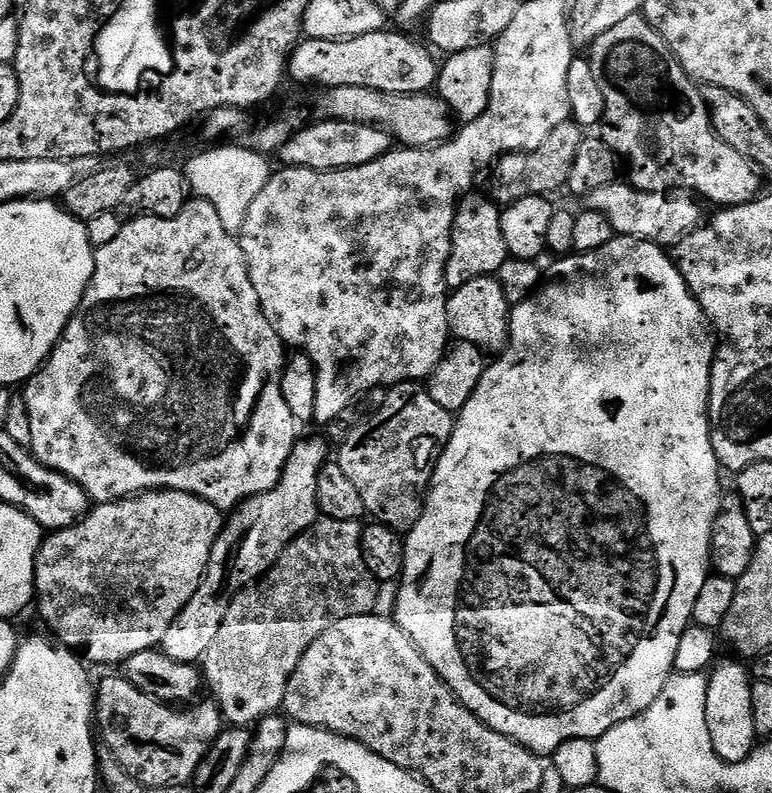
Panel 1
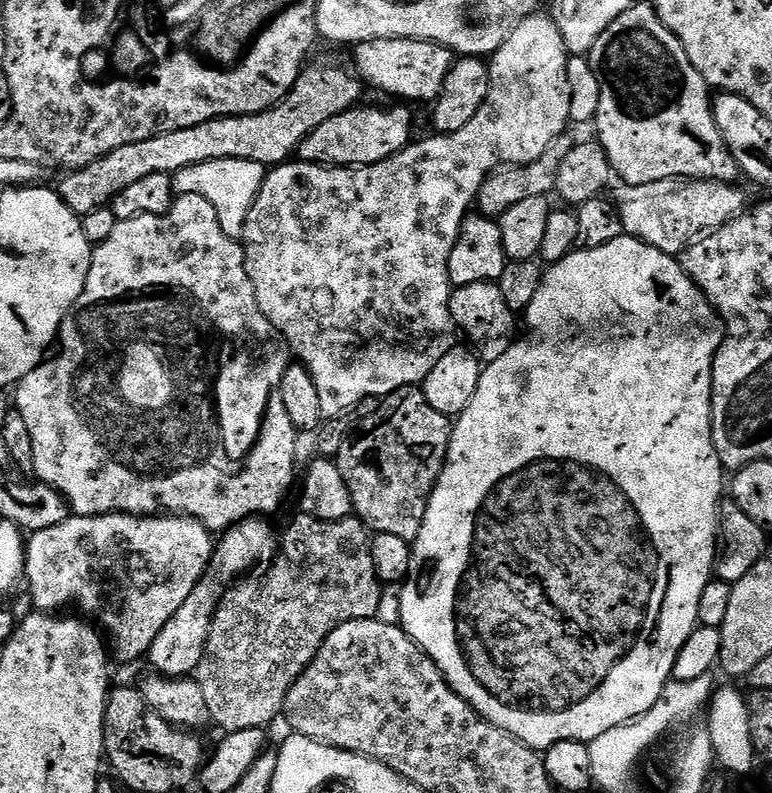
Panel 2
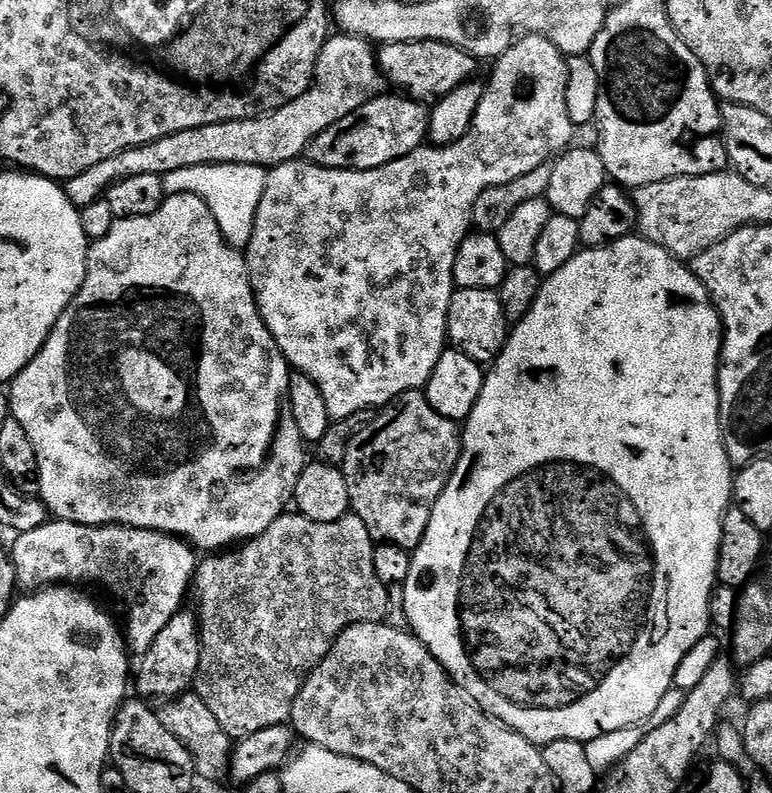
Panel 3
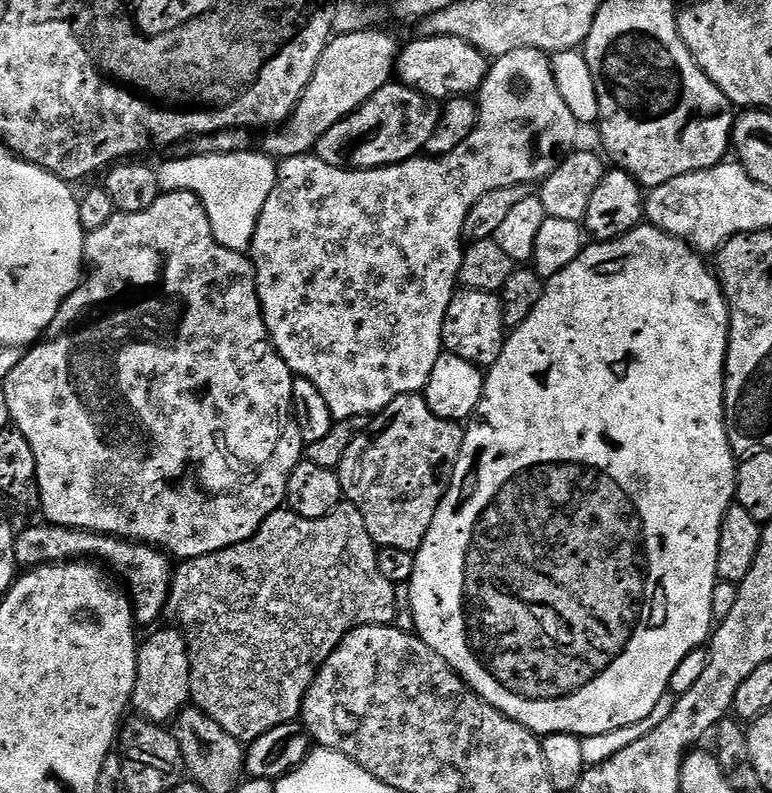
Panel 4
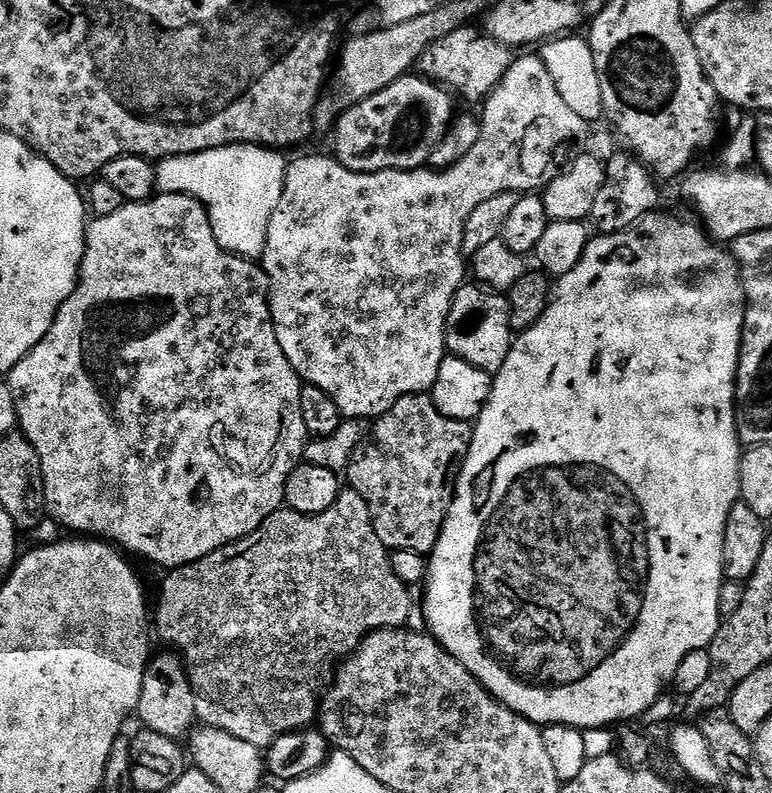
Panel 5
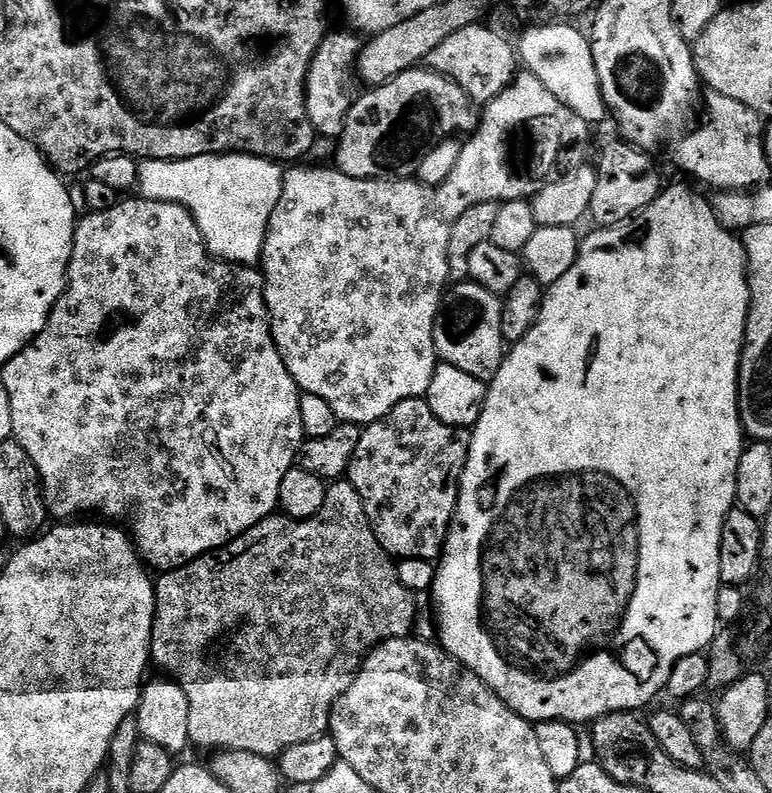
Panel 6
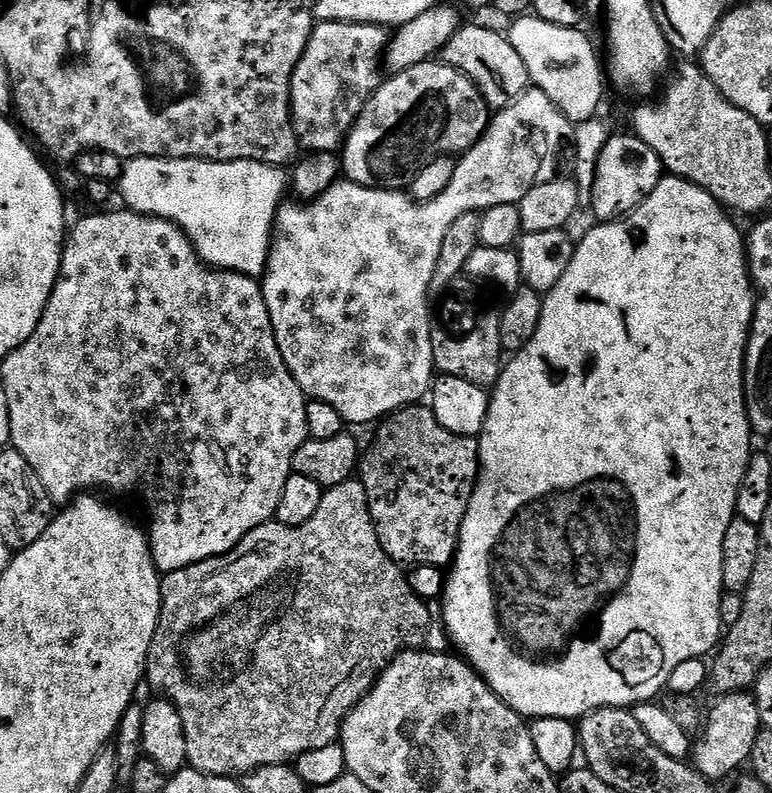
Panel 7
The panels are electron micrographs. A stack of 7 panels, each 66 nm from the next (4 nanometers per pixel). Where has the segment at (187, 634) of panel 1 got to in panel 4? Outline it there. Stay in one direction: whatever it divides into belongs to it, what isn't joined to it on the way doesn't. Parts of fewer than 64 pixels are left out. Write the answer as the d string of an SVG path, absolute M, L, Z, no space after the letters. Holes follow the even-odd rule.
M167 626L139 645L136 653L136 685L132 691L131 707L137 717L152 724L167 725L176 715L189 707L192 695L192 671L188 657L188 644L184 633Z

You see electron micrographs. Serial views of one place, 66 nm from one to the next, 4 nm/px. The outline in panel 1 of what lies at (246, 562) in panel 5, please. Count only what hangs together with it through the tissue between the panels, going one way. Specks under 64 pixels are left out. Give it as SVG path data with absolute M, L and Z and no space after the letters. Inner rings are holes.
M327 518L317 519L298 538L294 538L286 546L286 550L278 558L278 562L273 566L271 572L263 577L255 586L243 591L232 604L228 607L228 612L224 615L222 626L218 630L218 638L214 638L214 646L210 646L208 655L202 661L202 680L203 683L212 690L211 697L216 701L216 705L220 708L220 715L229 725L232 726L255 726L259 724L262 718L279 713L284 706L284 691L290 682L290 678L294 674L294 670L298 666L298 662L302 662L302 654L306 654L306 650L314 642L314 638L318 638L318 634L322 634L326 630L330 630L330 626L334 626L334 622L342 622L342 618L350 618L355 620L358 616L367 616L375 613L376 603L378 602L378 590L380 584L374 578L374 574L370 574L370 566L366 566L366 558L362 558L362 534L364 533L361 521L359 520L329 520Z

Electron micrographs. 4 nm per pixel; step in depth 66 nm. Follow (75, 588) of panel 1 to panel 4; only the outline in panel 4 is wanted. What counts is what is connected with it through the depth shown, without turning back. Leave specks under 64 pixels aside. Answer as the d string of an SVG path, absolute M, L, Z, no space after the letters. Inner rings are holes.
M47 522L41 525L41 528L21 531L16 537L16 562L21 569L31 570L39 568L42 564L84 562L91 558L107 566L117 577L120 575L128 583L126 592L132 601L132 615L136 617L137 625L152 624L160 615L162 617L165 615L168 591L172 589L174 564L159 548L154 548L151 544L122 540L119 536L83 532L81 528L58 528Z

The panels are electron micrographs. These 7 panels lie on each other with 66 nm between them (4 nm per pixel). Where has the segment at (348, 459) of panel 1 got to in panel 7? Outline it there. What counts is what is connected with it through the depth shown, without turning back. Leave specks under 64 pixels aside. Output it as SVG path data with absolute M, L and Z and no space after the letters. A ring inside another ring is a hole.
M409 406L393 412L376 430L372 445L368 449L365 447L359 457L358 479L366 490L368 509L386 554L390 554L390 558L401 566L425 564L447 569L456 558L460 527L466 518L472 491L476 488L479 439L450 434L450 430L434 418L428 406Z

